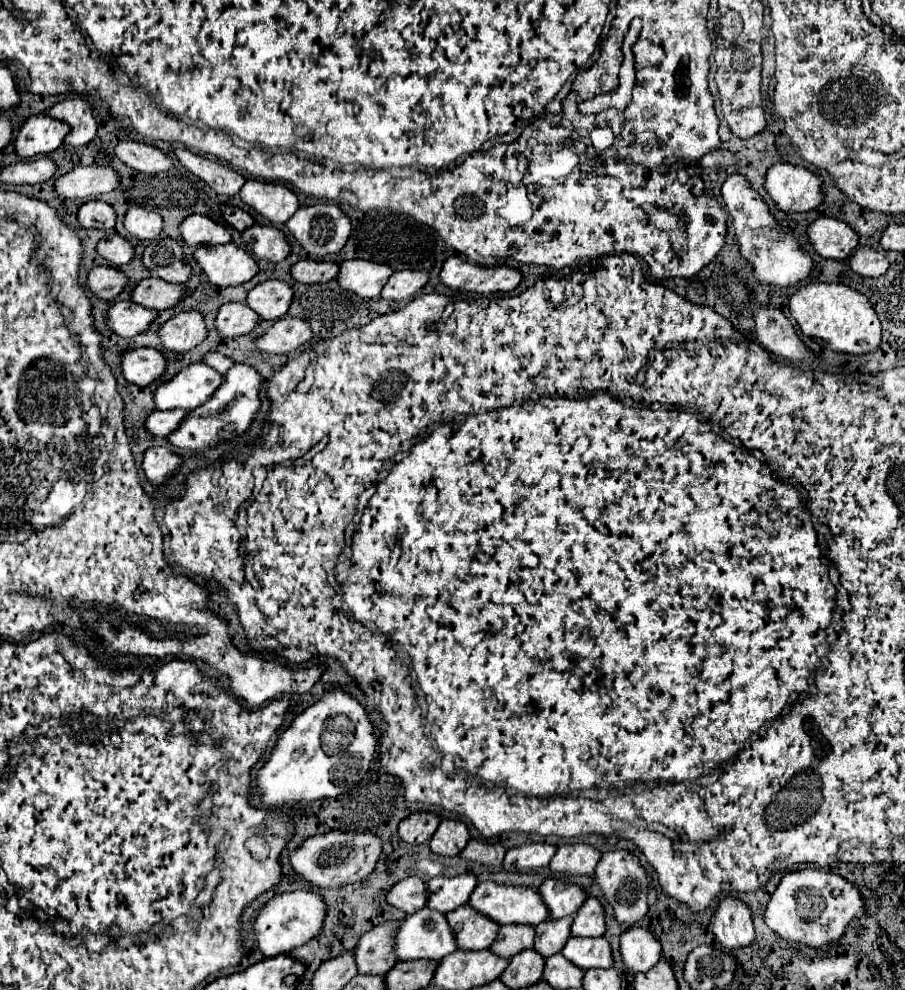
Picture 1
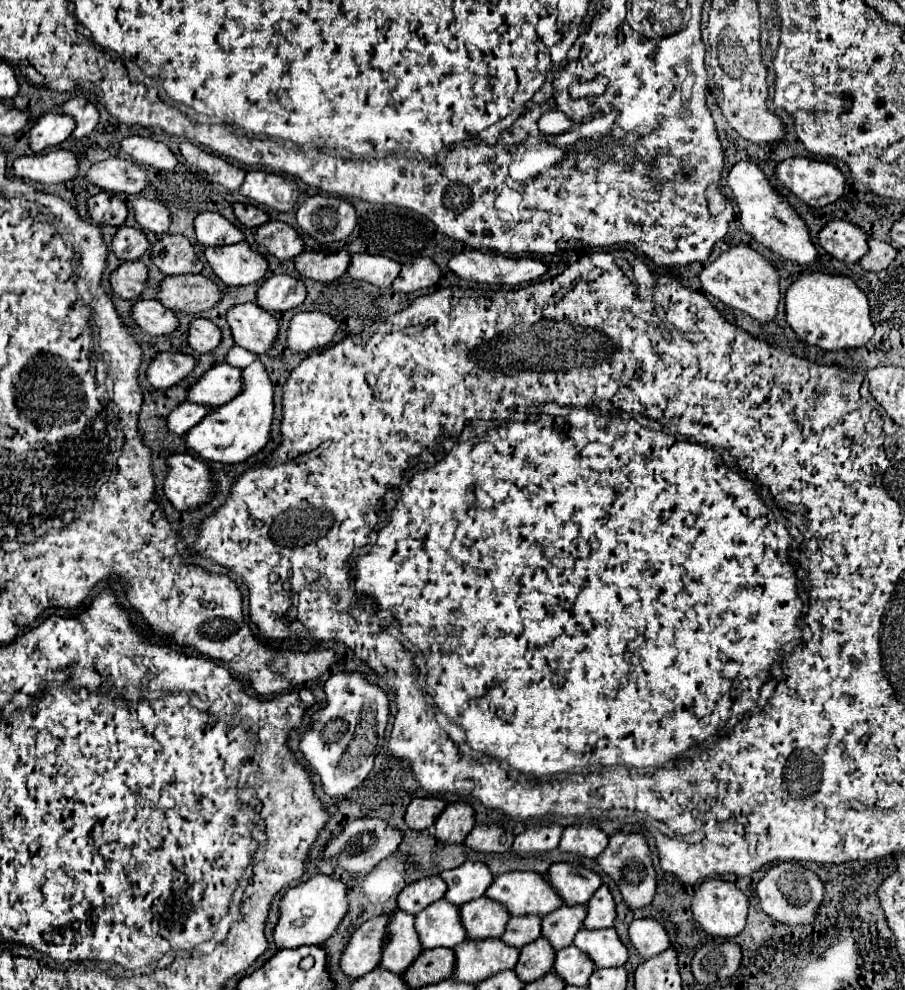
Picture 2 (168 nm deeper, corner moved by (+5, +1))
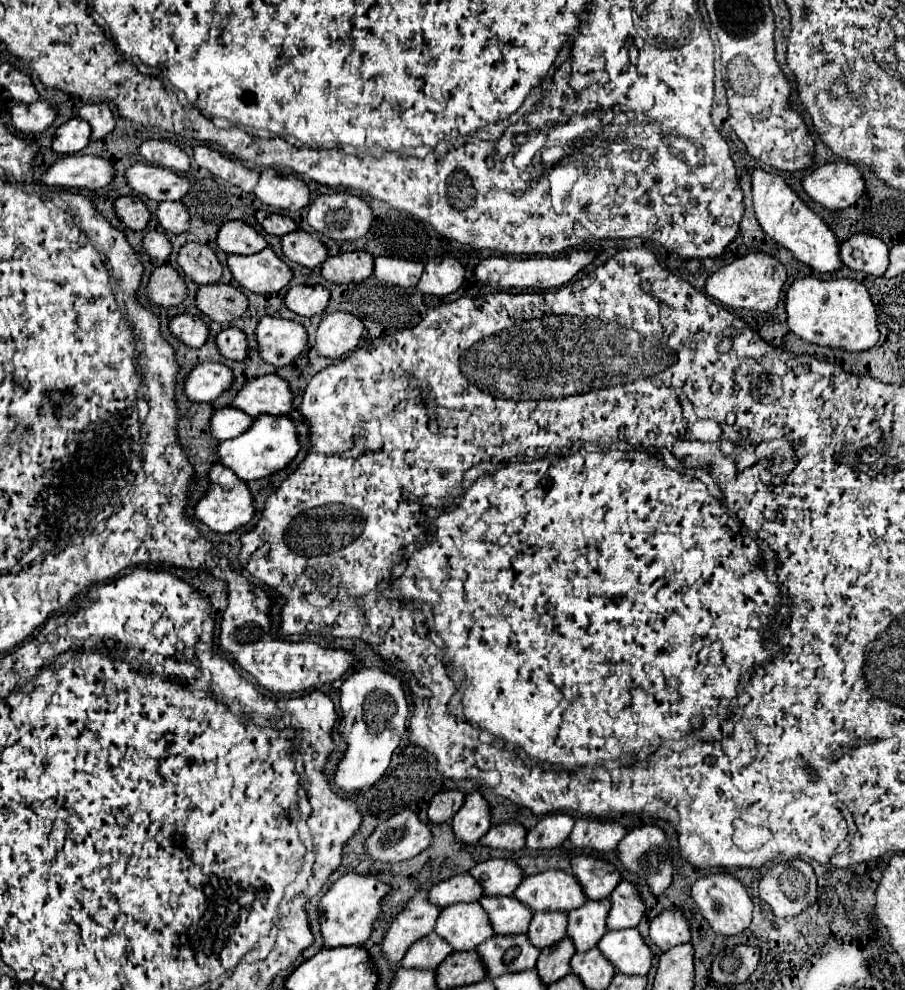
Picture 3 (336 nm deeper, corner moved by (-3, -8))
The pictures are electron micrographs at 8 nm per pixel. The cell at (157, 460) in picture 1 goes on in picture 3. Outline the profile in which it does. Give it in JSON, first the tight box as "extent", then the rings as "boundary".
{"extent":[194,463,254,533],"boundary":[[[216,463],[208,473],[208,491],[198,499],[198,503],[194,507],[194,515],[198,521],[202,521],[216,533],[230,533],[232,529],[248,523],[252,519],[252,515],[254,515],[252,495],[244,481],[234,477],[234,473],[228,467]]]}

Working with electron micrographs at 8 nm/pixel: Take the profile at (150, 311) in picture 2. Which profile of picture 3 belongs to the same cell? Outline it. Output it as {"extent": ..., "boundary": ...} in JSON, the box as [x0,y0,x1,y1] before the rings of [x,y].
{"extent":[168,315,208,347],"boundary":[[[176,315],[168,323],[170,333],[188,347],[202,347],[208,337],[208,325],[194,315]]]}

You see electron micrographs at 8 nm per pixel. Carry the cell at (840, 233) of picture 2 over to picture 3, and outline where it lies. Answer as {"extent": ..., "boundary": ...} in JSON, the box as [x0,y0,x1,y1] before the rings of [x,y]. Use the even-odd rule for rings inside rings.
{"extent":[840,233,888,277],"boundary":[[[854,233],[840,245],[840,259],[850,269],[864,271],[868,275],[880,277],[888,267],[888,247],[874,235],[868,233]],[[852,251],[862,251],[860,259],[852,257]]]}

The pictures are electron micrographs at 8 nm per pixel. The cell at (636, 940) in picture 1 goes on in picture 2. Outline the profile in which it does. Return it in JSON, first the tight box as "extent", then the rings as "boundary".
{"extent":[630,916,670,960],"boundary":[[[652,916],[634,920],[630,924],[630,940],[644,960],[664,952],[670,946],[664,926]]]}

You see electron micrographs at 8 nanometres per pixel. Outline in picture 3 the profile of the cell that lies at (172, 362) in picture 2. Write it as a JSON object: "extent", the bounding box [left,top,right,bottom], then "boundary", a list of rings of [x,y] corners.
{"extent":[184,363,232,401],"boundary":[[[200,363],[196,365],[186,381],[184,393],[190,401],[214,401],[232,381],[232,369],[224,363]]]}

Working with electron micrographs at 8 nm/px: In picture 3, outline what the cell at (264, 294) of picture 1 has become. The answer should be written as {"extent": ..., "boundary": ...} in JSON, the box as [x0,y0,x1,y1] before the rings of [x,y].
{"extent":[284,285,330,317],"boundary":[[[296,285],[288,289],[284,297],[284,305],[300,317],[312,317],[326,309],[328,299],[330,299],[330,291],[324,289],[322,285],[314,285],[314,287]]]}

